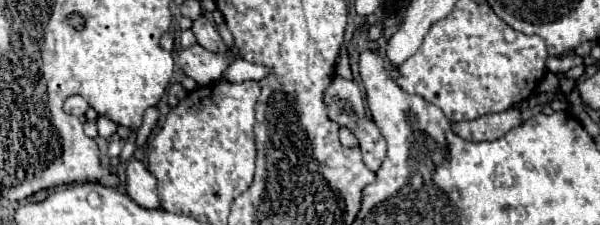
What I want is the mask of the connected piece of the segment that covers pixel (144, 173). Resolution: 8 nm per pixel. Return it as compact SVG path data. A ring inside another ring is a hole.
M131 159L127 163L125 171L125 189L127 195L139 203L141 207L147 209L157 209L159 207L159 197L157 197L157 181L155 177L143 167L141 161Z

